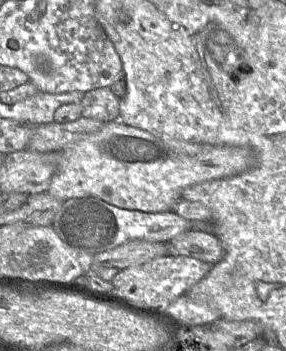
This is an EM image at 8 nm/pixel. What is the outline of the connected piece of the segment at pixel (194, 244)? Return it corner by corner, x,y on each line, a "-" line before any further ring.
191,229
177,235
167,244
170,256
187,256
212,265
224,256
221,241
210,231

